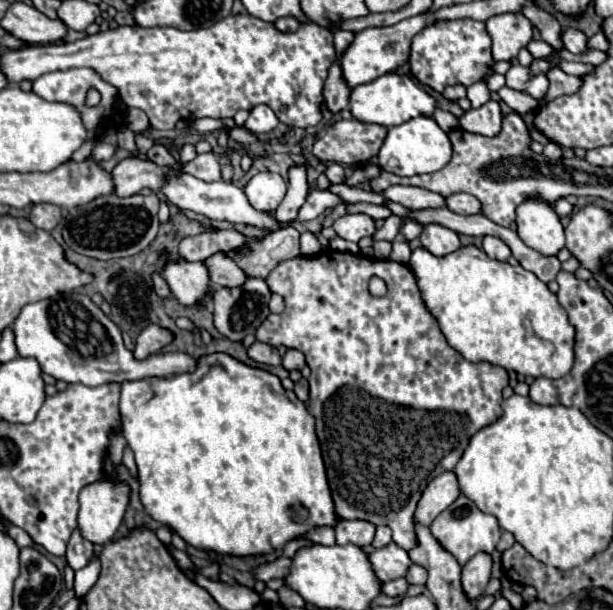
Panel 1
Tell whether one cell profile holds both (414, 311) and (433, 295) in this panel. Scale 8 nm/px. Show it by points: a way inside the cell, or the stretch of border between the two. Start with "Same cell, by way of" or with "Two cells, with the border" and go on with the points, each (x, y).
Two cells, with the border (406, 264), (412, 271), (413, 277), (416, 278), (417, 289), (420, 289), (425, 309), (436, 319), (441, 333), (454, 350)

